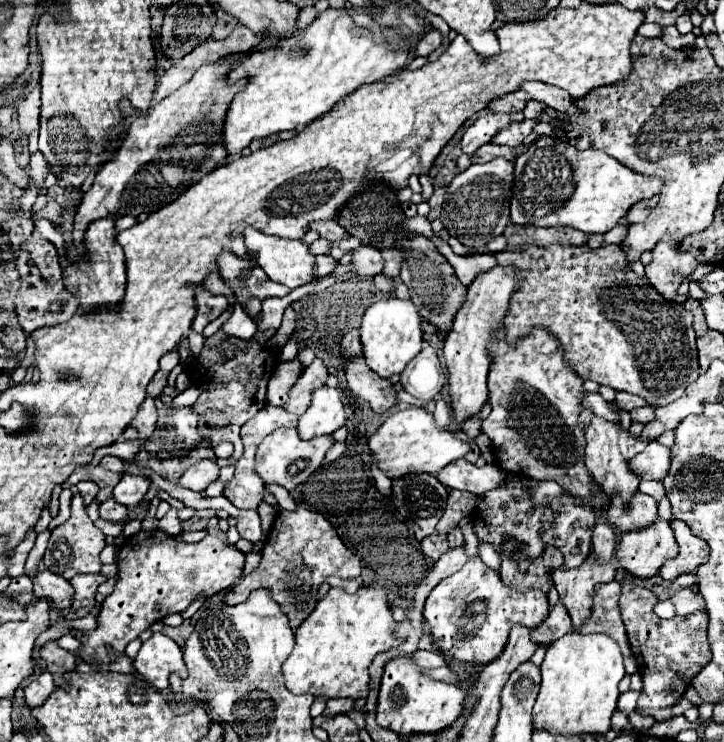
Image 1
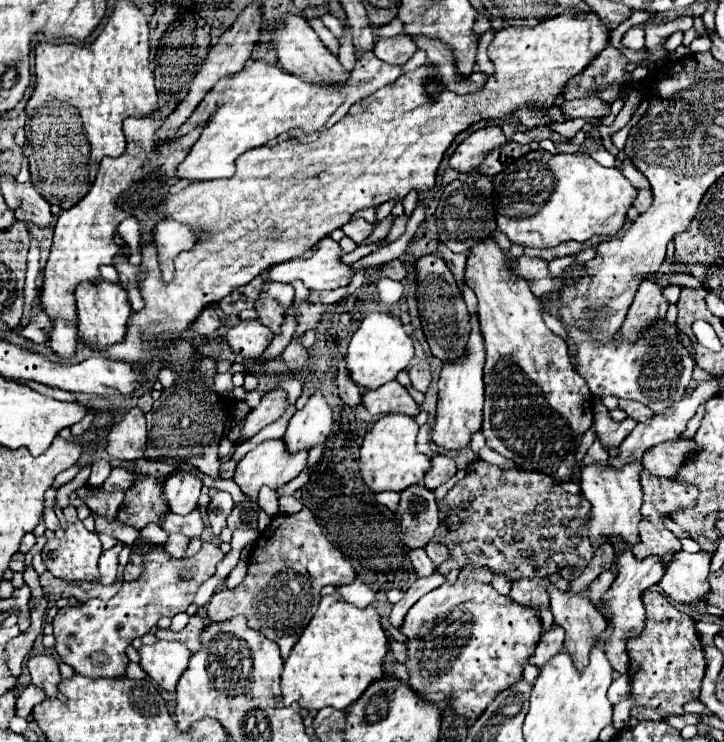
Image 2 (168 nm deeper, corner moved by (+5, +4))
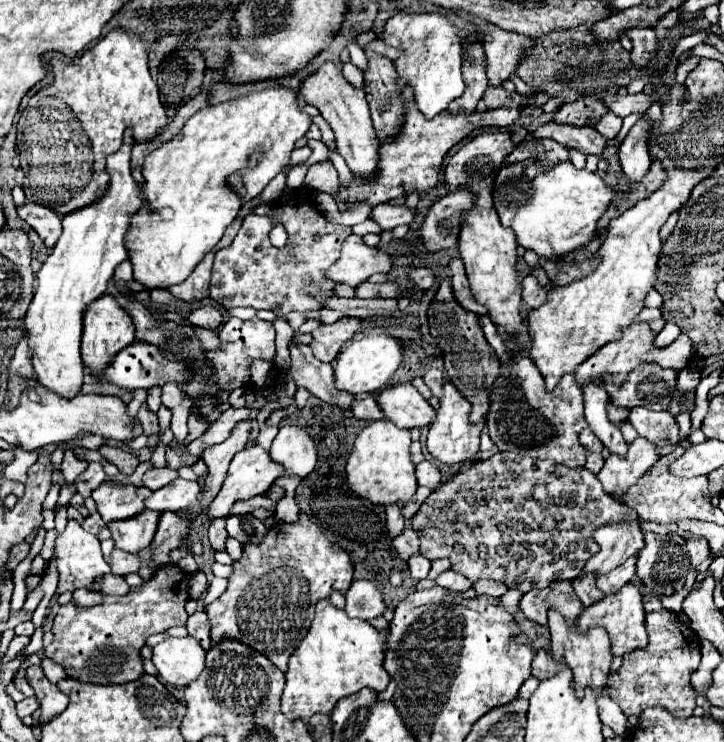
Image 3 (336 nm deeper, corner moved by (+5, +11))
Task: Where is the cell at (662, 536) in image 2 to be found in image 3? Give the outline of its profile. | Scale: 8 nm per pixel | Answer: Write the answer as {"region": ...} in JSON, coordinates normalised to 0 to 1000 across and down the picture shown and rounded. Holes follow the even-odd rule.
{"region":[[[894,717],[891,739],[880,747],[880,776],[885,784],[910,803],[924,803],[943,792],[952,768],[952,747],[941,722],[919,725],[913,720]]]}

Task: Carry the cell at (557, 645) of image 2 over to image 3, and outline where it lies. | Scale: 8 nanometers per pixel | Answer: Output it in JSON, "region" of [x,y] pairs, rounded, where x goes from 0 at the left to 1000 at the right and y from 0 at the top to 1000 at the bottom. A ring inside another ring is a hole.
{"region":[[[744,873],[742,881],[739,881],[739,887],[736,887],[736,903],[733,903],[733,908],[739,914],[744,914],[744,916],[753,916],[753,914],[764,911],[769,906],[769,900],[775,903],[775,892],[778,889],[767,889],[758,876]]]}

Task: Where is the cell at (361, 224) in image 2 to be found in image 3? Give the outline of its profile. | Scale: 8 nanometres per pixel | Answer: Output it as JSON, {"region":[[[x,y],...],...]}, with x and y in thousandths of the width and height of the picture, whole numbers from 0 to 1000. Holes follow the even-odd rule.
{"region":[[[523,275],[515,280],[512,296],[523,302],[529,313],[543,310],[546,305],[565,302],[573,291],[573,283],[565,283],[562,278],[540,278],[540,275]]]}

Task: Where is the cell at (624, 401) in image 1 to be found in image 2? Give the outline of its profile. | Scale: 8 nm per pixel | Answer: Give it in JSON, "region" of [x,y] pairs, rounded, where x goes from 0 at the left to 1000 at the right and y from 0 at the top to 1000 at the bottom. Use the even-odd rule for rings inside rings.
{"region":[[[858,538],[855,540],[855,551],[860,551],[872,565],[877,565],[880,570],[896,570],[899,562],[902,562],[902,554],[880,540],[863,540]]]}

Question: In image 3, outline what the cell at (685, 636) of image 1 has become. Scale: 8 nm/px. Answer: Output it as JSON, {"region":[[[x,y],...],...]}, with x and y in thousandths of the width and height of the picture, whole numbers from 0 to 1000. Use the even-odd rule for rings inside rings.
{"region":[[[905,801],[888,803],[888,817],[891,817],[891,827],[894,827],[891,844],[894,844],[894,854],[896,854],[896,868],[885,876],[877,876],[877,879],[869,879],[860,884],[858,900],[844,911],[849,916],[841,916],[844,941],[858,951],[863,965],[885,962],[896,951],[913,951],[913,954],[921,954],[924,960],[930,960],[930,965],[935,965],[935,968],[952,968],[960,957],[960,933],[952,922],[952,914],[965,900],[965,892],[968,892],[965,857],[949,841],[935,838],[935,827],[916,819],[910,803],[905,803]]]}

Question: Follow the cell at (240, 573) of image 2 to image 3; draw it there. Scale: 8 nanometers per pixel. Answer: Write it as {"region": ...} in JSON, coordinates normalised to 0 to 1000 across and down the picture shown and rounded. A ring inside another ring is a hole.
{"region":[[[294,779],[294,782],[289,784],[289,792],[286,792],[283,803],[280,803],[280,811],[283,811],[283,814],[294,811],[297,806],[302,806],[302,801],[311,798],[311,792],[314,792],[314,779]]]}

